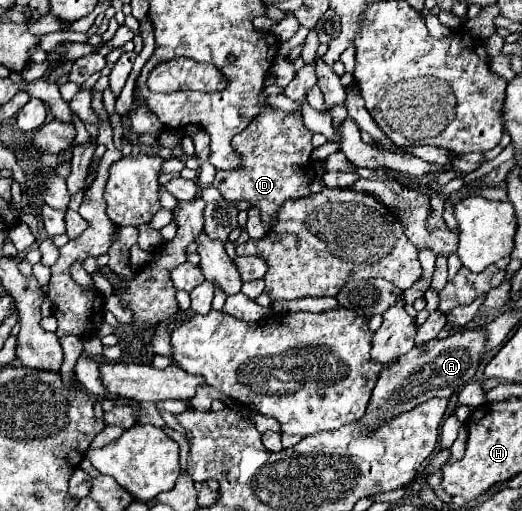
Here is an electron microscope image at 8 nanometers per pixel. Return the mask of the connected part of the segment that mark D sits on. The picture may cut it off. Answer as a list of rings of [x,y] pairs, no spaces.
[[[303,66],[293,82],[285,88],[287,98],[297,102],[299,108],[295,112],[285,112],[281,108],[265,104],[265,110],[261,110],[259,118],[255,118],[243,132],[233,138],[233,150],[237,150],[241,166],[237,170],[217,170],[213,180],[213,186],[225,200],[229,200],[229,196],[231,200],[243,198],[251,204],[251,208],[257,208],[267,230],[273,230],[275,216],[287,200],[311,196],[309,186],[313,184],[317,174],[311,164],[311,130],[307,130],[303,124],[301,106],[305,104],[307,90],[313,88],[315,82],[315,66]]]

